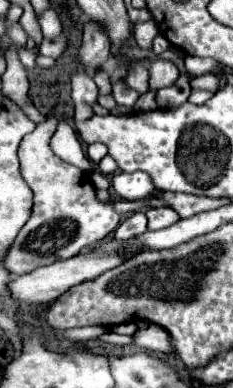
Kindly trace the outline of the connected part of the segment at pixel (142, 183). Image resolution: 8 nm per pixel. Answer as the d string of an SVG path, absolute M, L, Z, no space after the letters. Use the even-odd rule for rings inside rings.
M144 171L118 173L112 177L112 187L118 193L118 197L126 201L148 199L156 191L156 187L152 185L152 179L148 179L148 173Z

